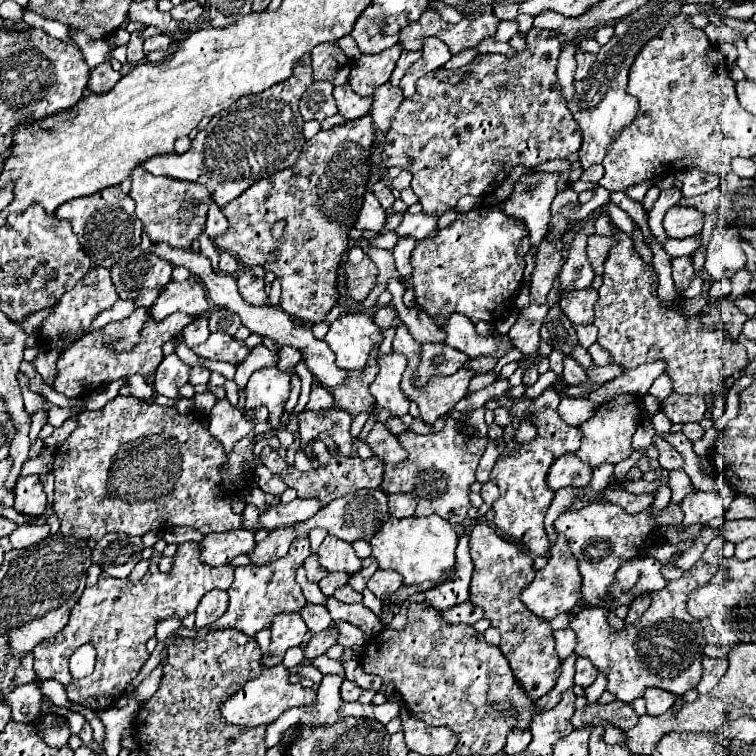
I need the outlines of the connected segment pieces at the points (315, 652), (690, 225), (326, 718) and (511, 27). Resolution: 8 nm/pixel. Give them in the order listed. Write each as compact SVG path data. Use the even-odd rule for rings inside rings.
M331 624L329 628L313 634L309 638L305 650L303 650L305 652L305 660L313 660L313 658L325 654L333 644L337 644L337 640L339 640L339 632L337 632L337 626L335 624Z
M673 206L663 218L663 226L669 238L695 236L703 228L703 214L689 206Z
M331 674L323 676L323 680L321 680L321 684L319 684L319 690L317 690L317 696L315 696L315 700L313 700L309 706L291 708L291 710L287 710L287 714L283 714L275 724L267 726L267 734L265 734L265 744L267 744L267 748L279 744L287 728L299 726L299 724L329 726L329 724L333 724L333 722L337 722L339 718L345 718L345 716L363 716L363 718L373 718L373 720L377 720L377 722L381 722L381 724L389 724L395 716L399 716L399 702L385 702L385 704L381 704L381 706L375 706L375 704L361 704L361 702L343 702L341 696L339 696L341 682L343 682L341 676L331 676Z
M511 20L511 22L501 22L495 40L511 40L517 32L519 32L519 22L515 22L515 20Z

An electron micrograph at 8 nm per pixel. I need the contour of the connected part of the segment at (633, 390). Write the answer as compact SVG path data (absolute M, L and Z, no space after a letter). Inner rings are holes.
M655 362L655 364L643 364L635 370L627 370L619 376L615 376L613 380L605 382L599 390L589 394L591 402L603 404L609 402L611 398L619 396L619 394L633 394L633 396L643 396L649 392L651 384L655 382L657 376L661 376L665 372L663 362Z

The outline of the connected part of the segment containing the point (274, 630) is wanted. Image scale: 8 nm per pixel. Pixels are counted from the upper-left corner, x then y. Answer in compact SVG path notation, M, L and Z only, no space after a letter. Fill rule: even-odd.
M279 614L271 626L271 646L263 654L261 664L265 668L281 664L287 648L301 646L307 634L307 626L303 626L303 618L299 614Z

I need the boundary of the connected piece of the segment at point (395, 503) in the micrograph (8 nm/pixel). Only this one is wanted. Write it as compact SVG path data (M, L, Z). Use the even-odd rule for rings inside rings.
M389 494L389 512L395 518L409 518L415 514L417 500L411 494Z

